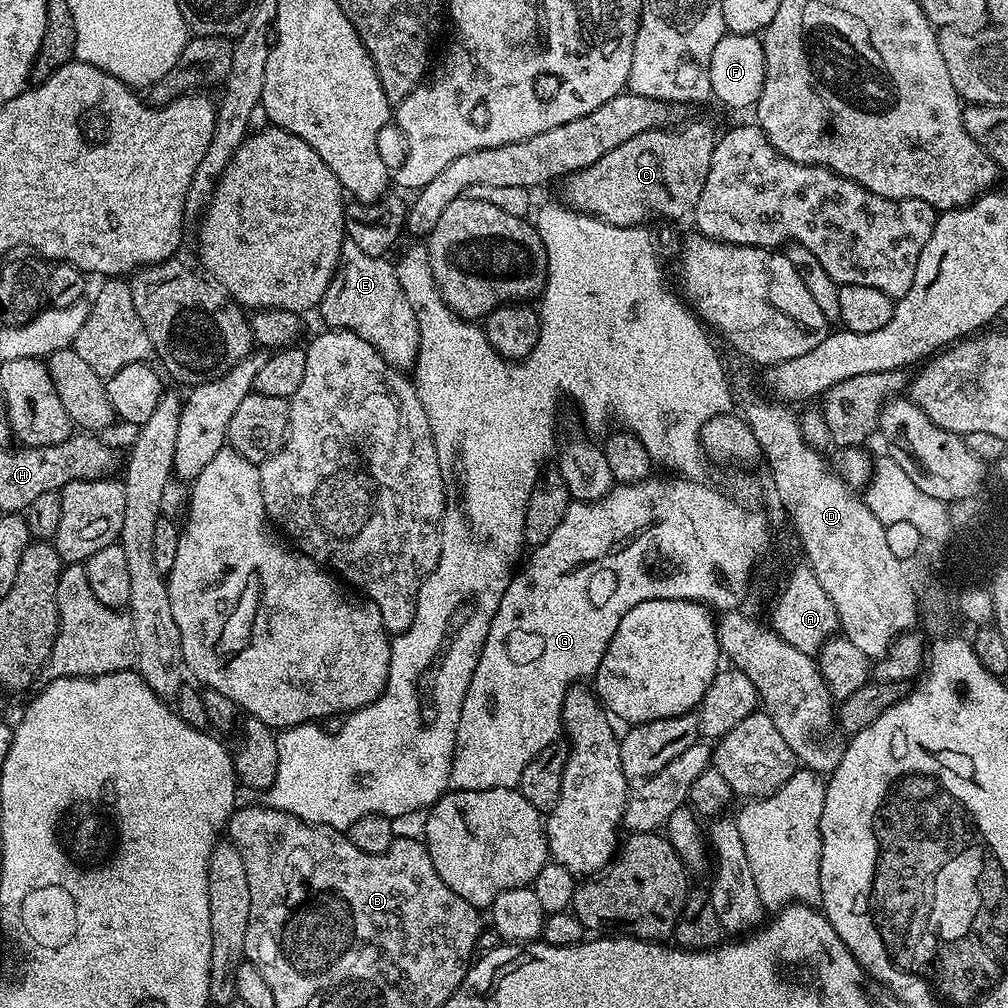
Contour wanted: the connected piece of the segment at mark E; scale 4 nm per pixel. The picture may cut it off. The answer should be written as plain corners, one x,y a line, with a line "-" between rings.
345,239
340,251
340,266
330,286
326,286
326,294
318,305
319,312
329,329
342,328
358,334
358,338
366,338
390,366
408,370
415,365
420,345
418,318
414,318
410,298
406,298
402,286
398,286
396,266
391,259
366,254
366,250

